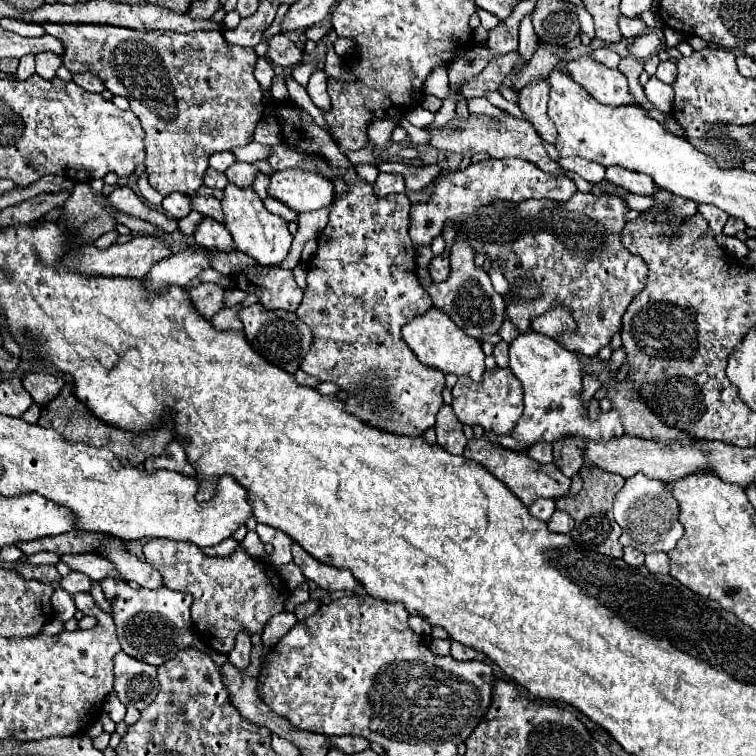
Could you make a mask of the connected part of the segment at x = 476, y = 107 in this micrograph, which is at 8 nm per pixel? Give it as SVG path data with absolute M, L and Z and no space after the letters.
M485 97L473 98L467 101L470 113L485 114L494 118L504 118L507 113L493 106Z

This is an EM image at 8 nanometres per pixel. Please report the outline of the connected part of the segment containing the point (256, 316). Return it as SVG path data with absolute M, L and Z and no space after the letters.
M255 303L251 307L245 307L241 309L239 313L239 319L243 321L245 325L245 335L247 335L247 341L251 343L251 347L261 355L265 357L267 361L271 361L273 365L285 369L287 373L295 373L303 361L303 357L307 355L309 347L311 347L311 341L313 341L313 333L311 329L295 315L295 313L289 313L289 311L269 311L265 309L261 303Z

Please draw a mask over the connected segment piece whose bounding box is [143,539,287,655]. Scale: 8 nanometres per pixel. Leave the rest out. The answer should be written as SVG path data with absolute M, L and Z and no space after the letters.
M151 539L143 547L143 553L145 561L161 573L167 589L193 595L193 627L199 639L219 653L231 653L239 631L245 629L249 635L261 633L265 623L283 611L287 591L281 585L277 569L265 561L249 557L241 547L233 555L221 559L203 555L201 549L191 543Z

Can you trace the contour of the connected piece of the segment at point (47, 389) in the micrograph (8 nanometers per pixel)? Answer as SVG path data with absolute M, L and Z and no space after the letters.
M29 373L23 379L23 387L29 391L37 405L47 405L49 401L53 401L63 385L65 381L61 377L49 373Z

